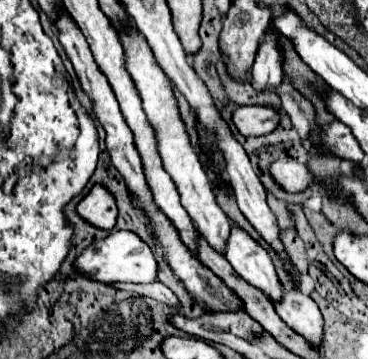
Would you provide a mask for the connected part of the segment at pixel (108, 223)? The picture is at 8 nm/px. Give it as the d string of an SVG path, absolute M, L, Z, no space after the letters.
M94 185L92 191L78 203L76 211L92 227L108 229L108 231L116 225L116 217L118 217L116 201L102 185Z

